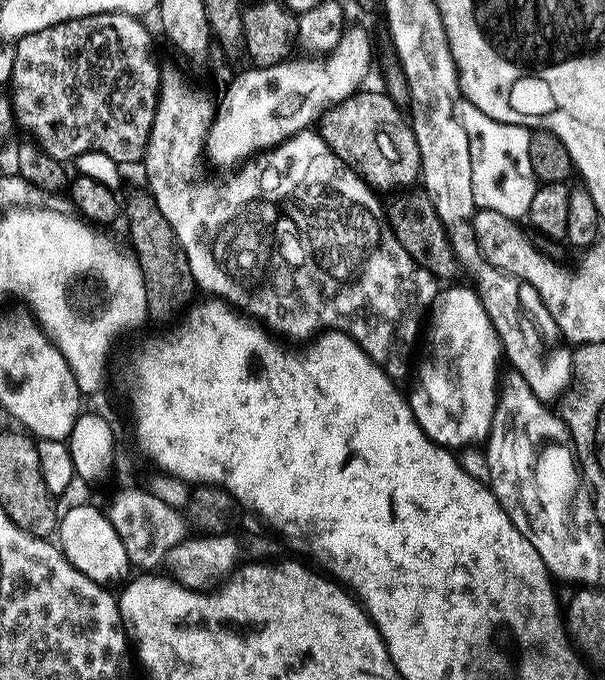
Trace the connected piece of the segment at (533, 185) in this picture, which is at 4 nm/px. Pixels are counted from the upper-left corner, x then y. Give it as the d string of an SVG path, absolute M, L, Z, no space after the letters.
M463 98L455 102L455 119L462 124L469 138L471 181L473 182L473 200L476 208L497 217L506 217L520 222L530 210L530 198L534 198L538 182L530 170L530 138L532 132L522 126L514 126L506 122L498 122L490 118L490 114L482 114L478 106L474 106Z

